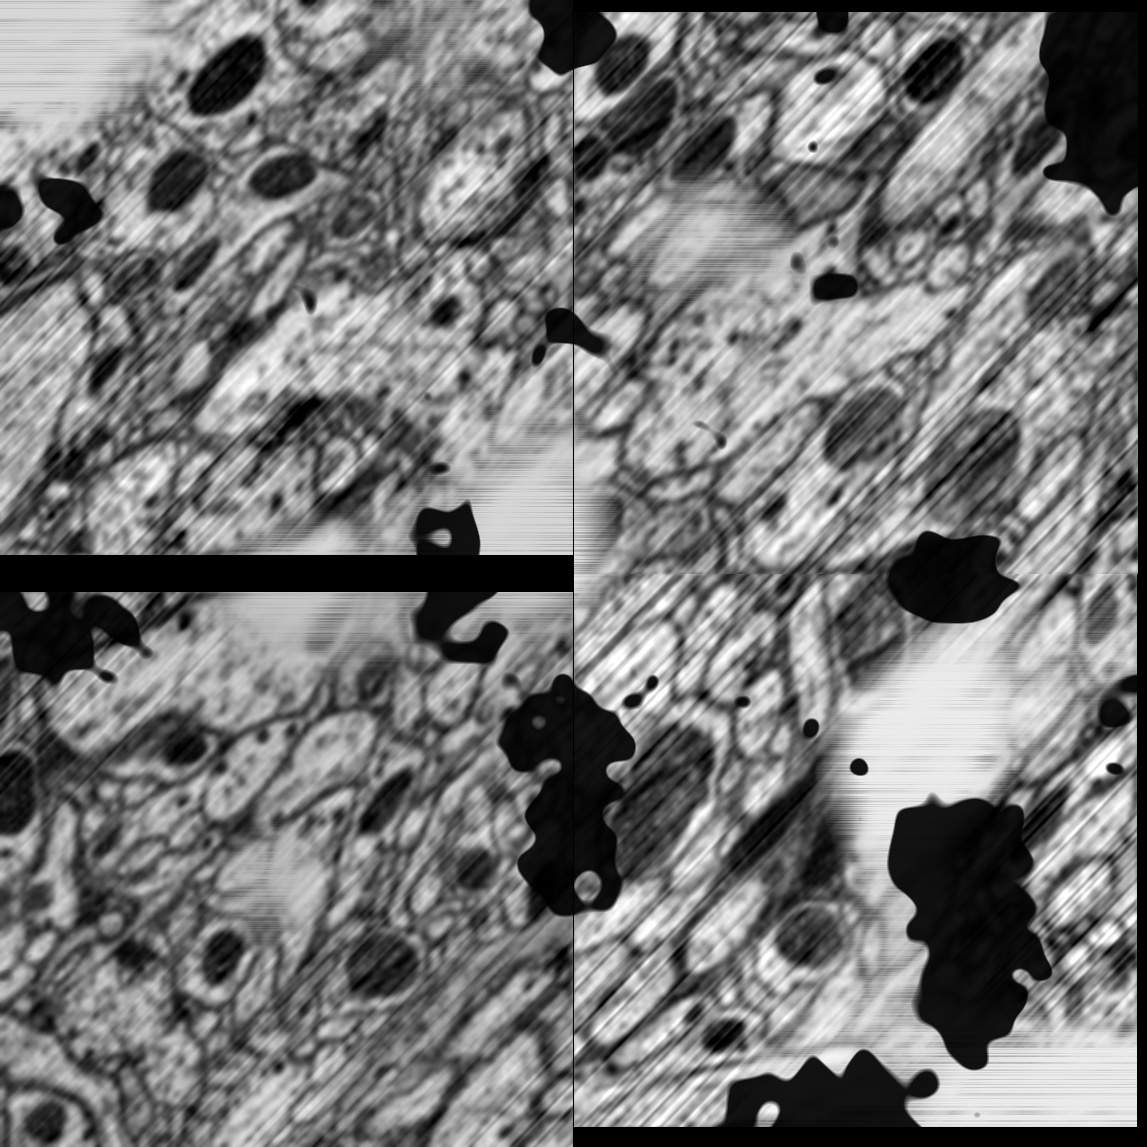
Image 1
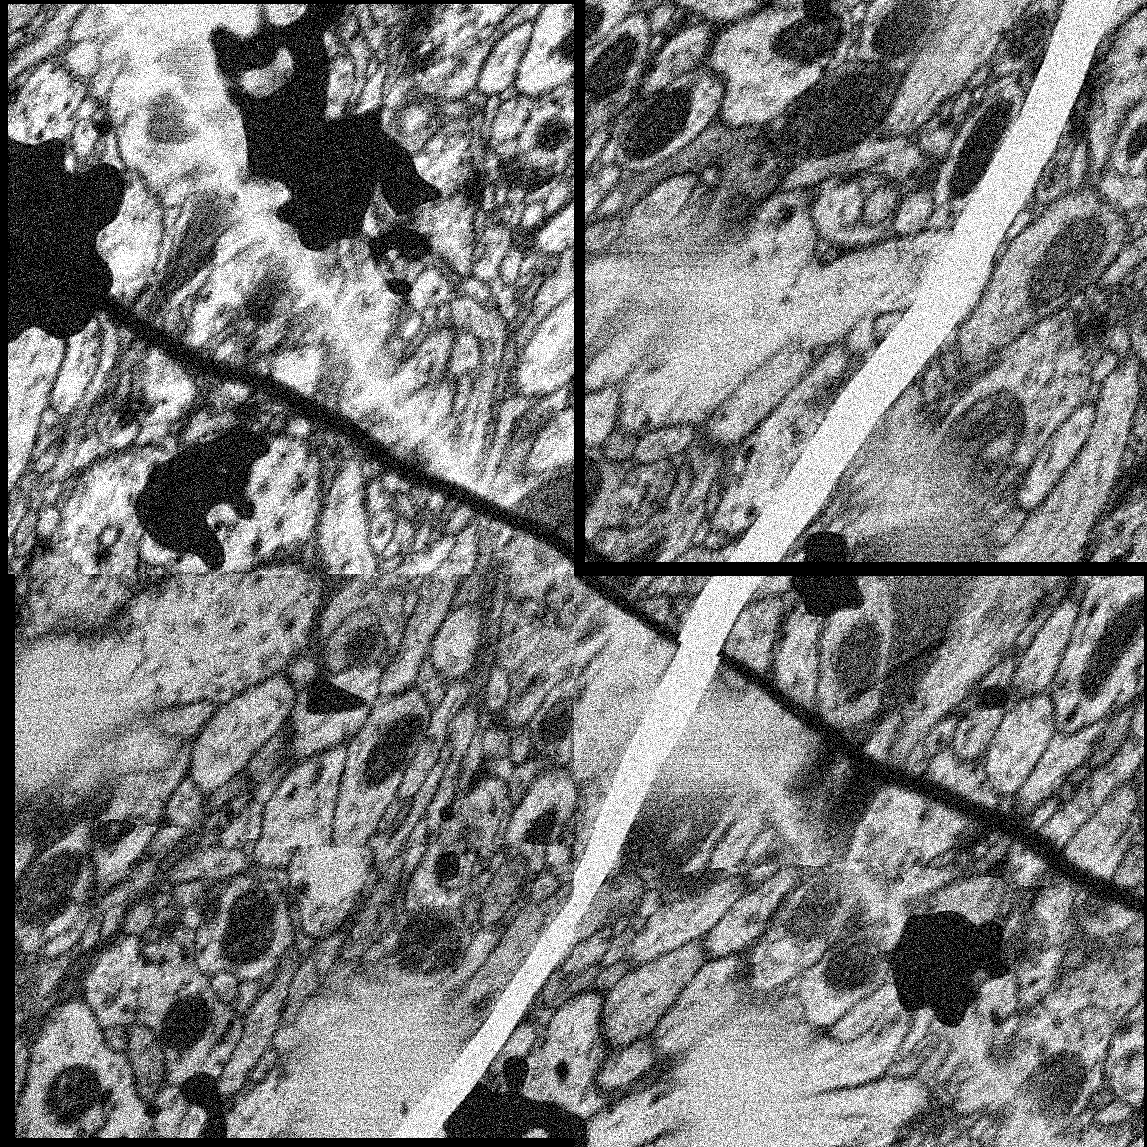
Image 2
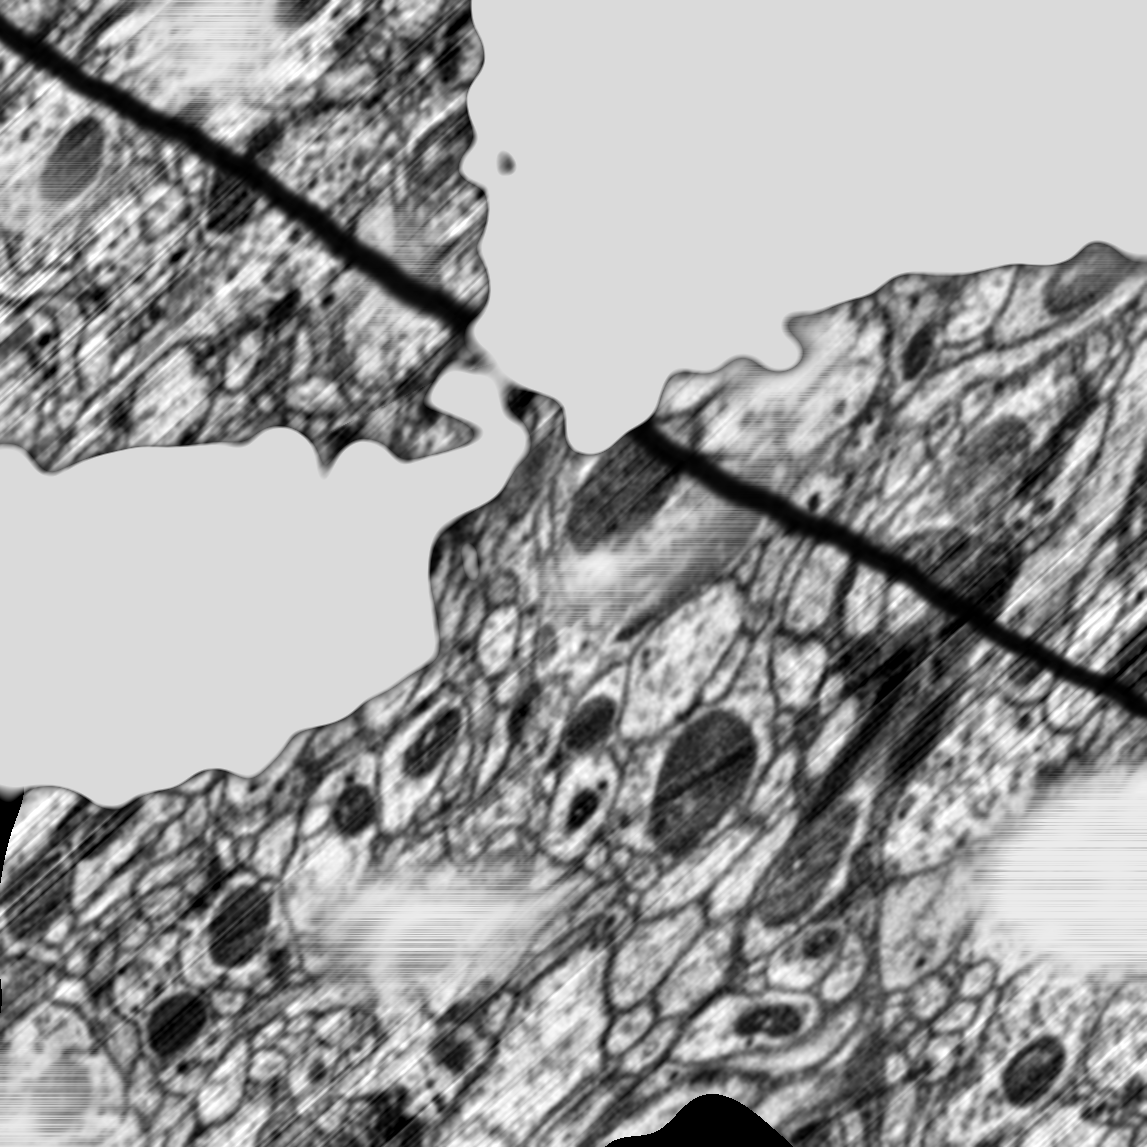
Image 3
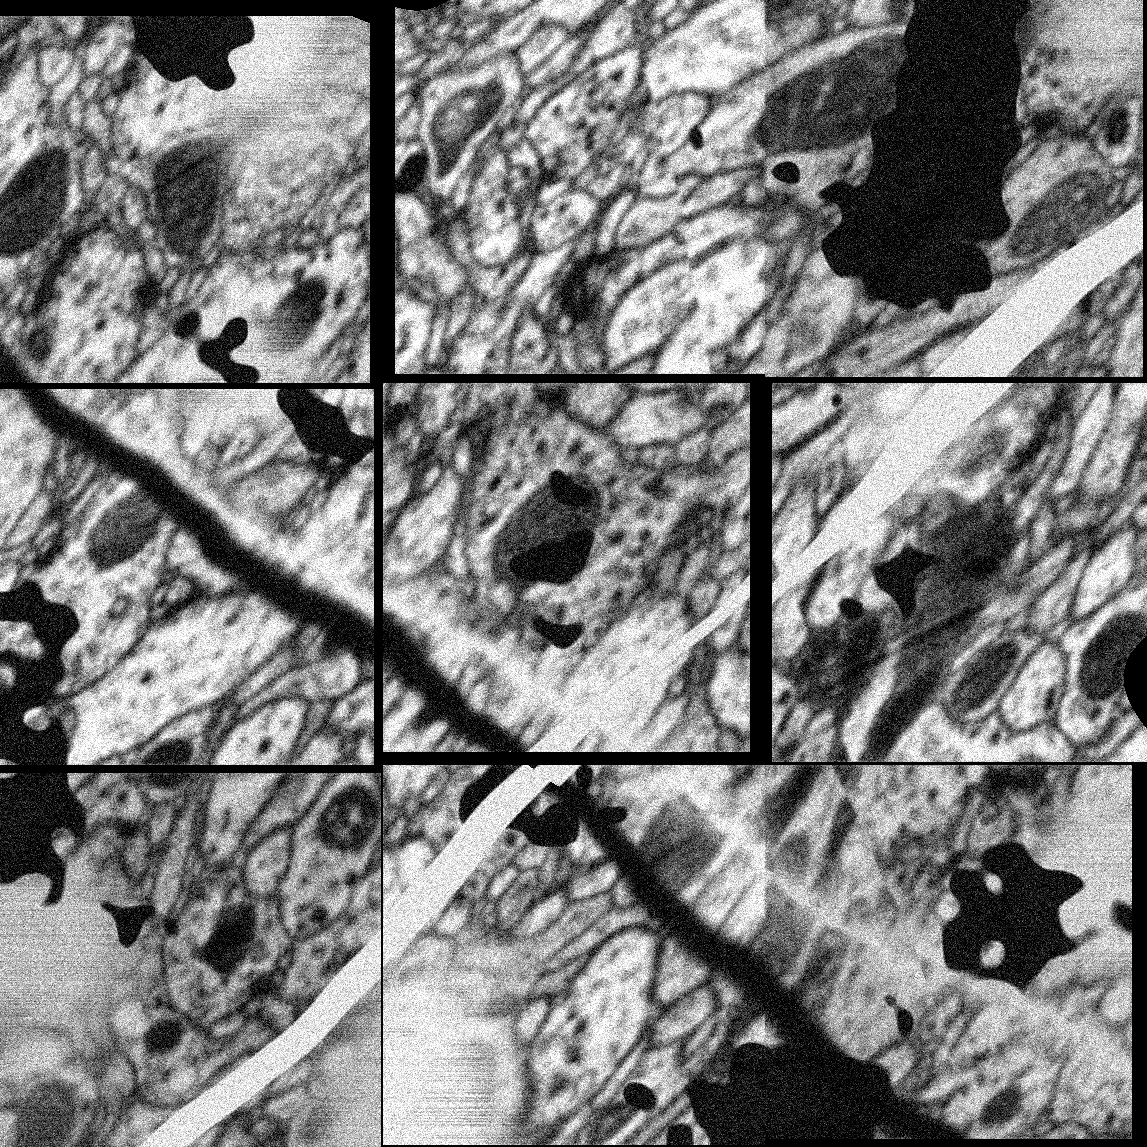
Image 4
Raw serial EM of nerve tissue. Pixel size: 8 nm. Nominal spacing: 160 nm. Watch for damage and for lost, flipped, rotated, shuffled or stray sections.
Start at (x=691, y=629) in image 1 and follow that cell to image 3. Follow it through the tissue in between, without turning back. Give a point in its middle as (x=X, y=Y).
(x=733, y=663)

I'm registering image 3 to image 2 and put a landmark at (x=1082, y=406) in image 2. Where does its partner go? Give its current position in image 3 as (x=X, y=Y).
(x=1093, y=422)

